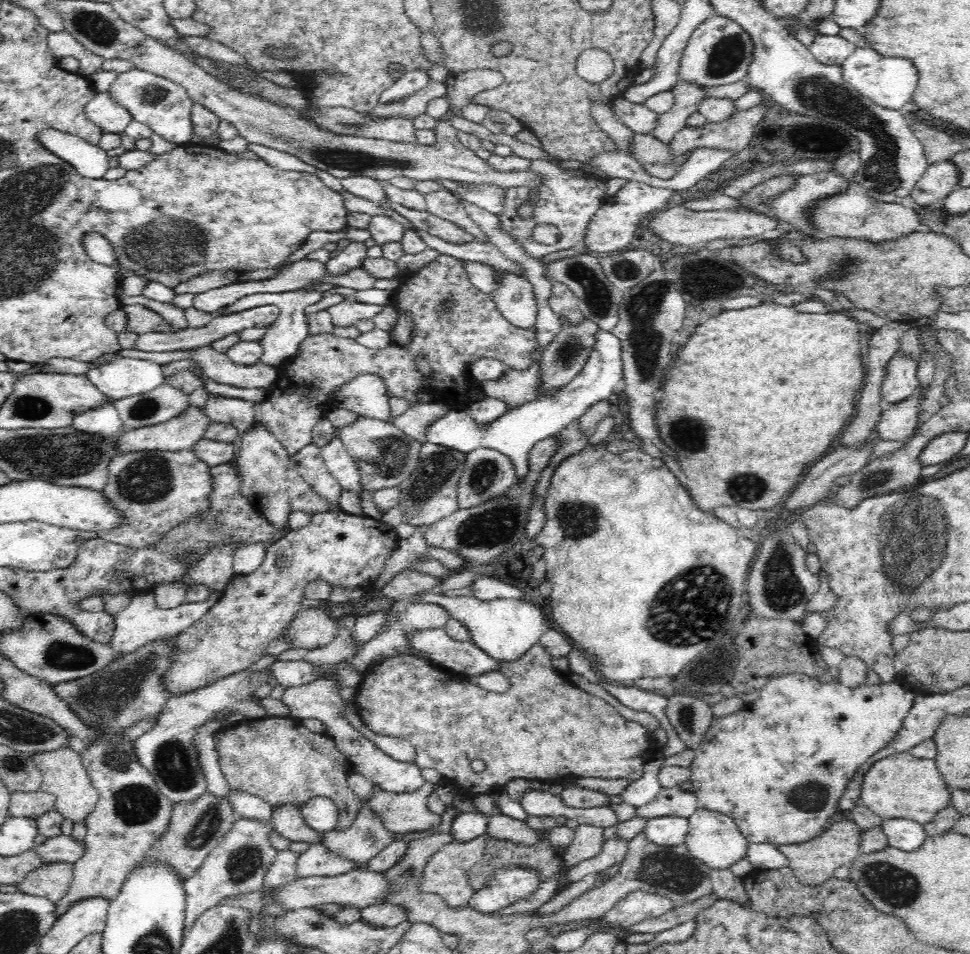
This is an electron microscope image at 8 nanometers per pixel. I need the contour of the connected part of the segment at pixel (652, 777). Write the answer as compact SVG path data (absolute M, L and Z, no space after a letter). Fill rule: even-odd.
M660 750L652 761L648 761L643 769L643 776L640 779L630 782L630 785L626 786L626 790L619 794L620 801L629 804L630 806L644 807L646 804L655 800L658 793L662 790L663 786L660 785L658 776L660 770L662 770L663 762L666 761L666 757L663 756L662 750Z

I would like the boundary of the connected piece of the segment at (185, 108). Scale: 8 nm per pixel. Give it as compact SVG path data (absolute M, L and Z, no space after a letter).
M134 67L117 76L110 85L109 93L113 101L126 108L134 120L148 125L154 133L159 134L168 142L176 145L186 145L191 142L193 135L191 110L194 102L182 85L150 71L138 70Z

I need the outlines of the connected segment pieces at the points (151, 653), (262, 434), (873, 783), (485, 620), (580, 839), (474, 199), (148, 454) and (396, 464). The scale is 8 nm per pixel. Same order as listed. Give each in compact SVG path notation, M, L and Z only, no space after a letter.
M171 638L154 640L132 652L124 653L122 658L116 658L114 662L110 662L108 666L104 666L102 670L90 676L76 678L70 682L52 683L54 693L66 702L68 708L78 713L78 717L84 720L86 725L90 725L92 729L98 729L99 736L92 747L79 753L83 759L82 765L100 796L98 796L99 800L94 811L83 821L86 825L86 834L82 840L84 856L73 864L74 878L68 891L58 902L55 902L57 917L66 914L66 910L72 904L86 900L86 898L100 896L108 901L116 898L132 870L136 868L136 864L144 860L144 856L150 852L153 844L162 838L164 830L168 830L174 804L159 792L154 778L138 762L136 751L134 751L134 741L128 743L128 740L124 739L123 732L146 717L158 715L167 700L172 697L163 685L163 674L172 664L171 654L174 651L175 644L171 642Z
M255 422L242 434L242 444L234 465L241 478L241 493L254 510L278 530L286 530L288 516L294 510L318 513L329 510L324 500L289 462L290 455L265 426Z
M910 752L882 758L868 770L861 790L861 802L883 820L908 818L922 826L951 805L951 793L938 771L936 760L916 758Z
M435 591L422 593L417 598L418 603L436 603L443 606L456 620L464 623L476 643L488 656L497 661L513 661L528 652L531 646L539 642L544 634L544 614L538 606L522 599L498 598L498 600L478 600L472 595L448 595Z
M580 824L575 830L575 837L570 846L560 856L563 870L594 858L603 849L604 828L590 824Z
M436 180L439 188L444 188L458 198L464 199L476 206L480 206L488 212L498 214L504 206L504 193L506 188L494 186L493 184L473 184L473 183L458 183L458 181Z
M193 449L118 452L111 458L108 470L103 495L121 514L123 523L95 534L106 542L139 549L154 546L164 538L164 533L209 509L209 498L213 491L210 466L204 464Z
M360 416L348 426L340 428L338 435L347 451L354 458L361 474L361 483L368 490L400 486L416 470L421 446L417 440L406 436L392 421Z

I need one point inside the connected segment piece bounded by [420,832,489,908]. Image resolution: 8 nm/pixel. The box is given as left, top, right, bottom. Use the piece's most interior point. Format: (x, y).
(446, 873)

